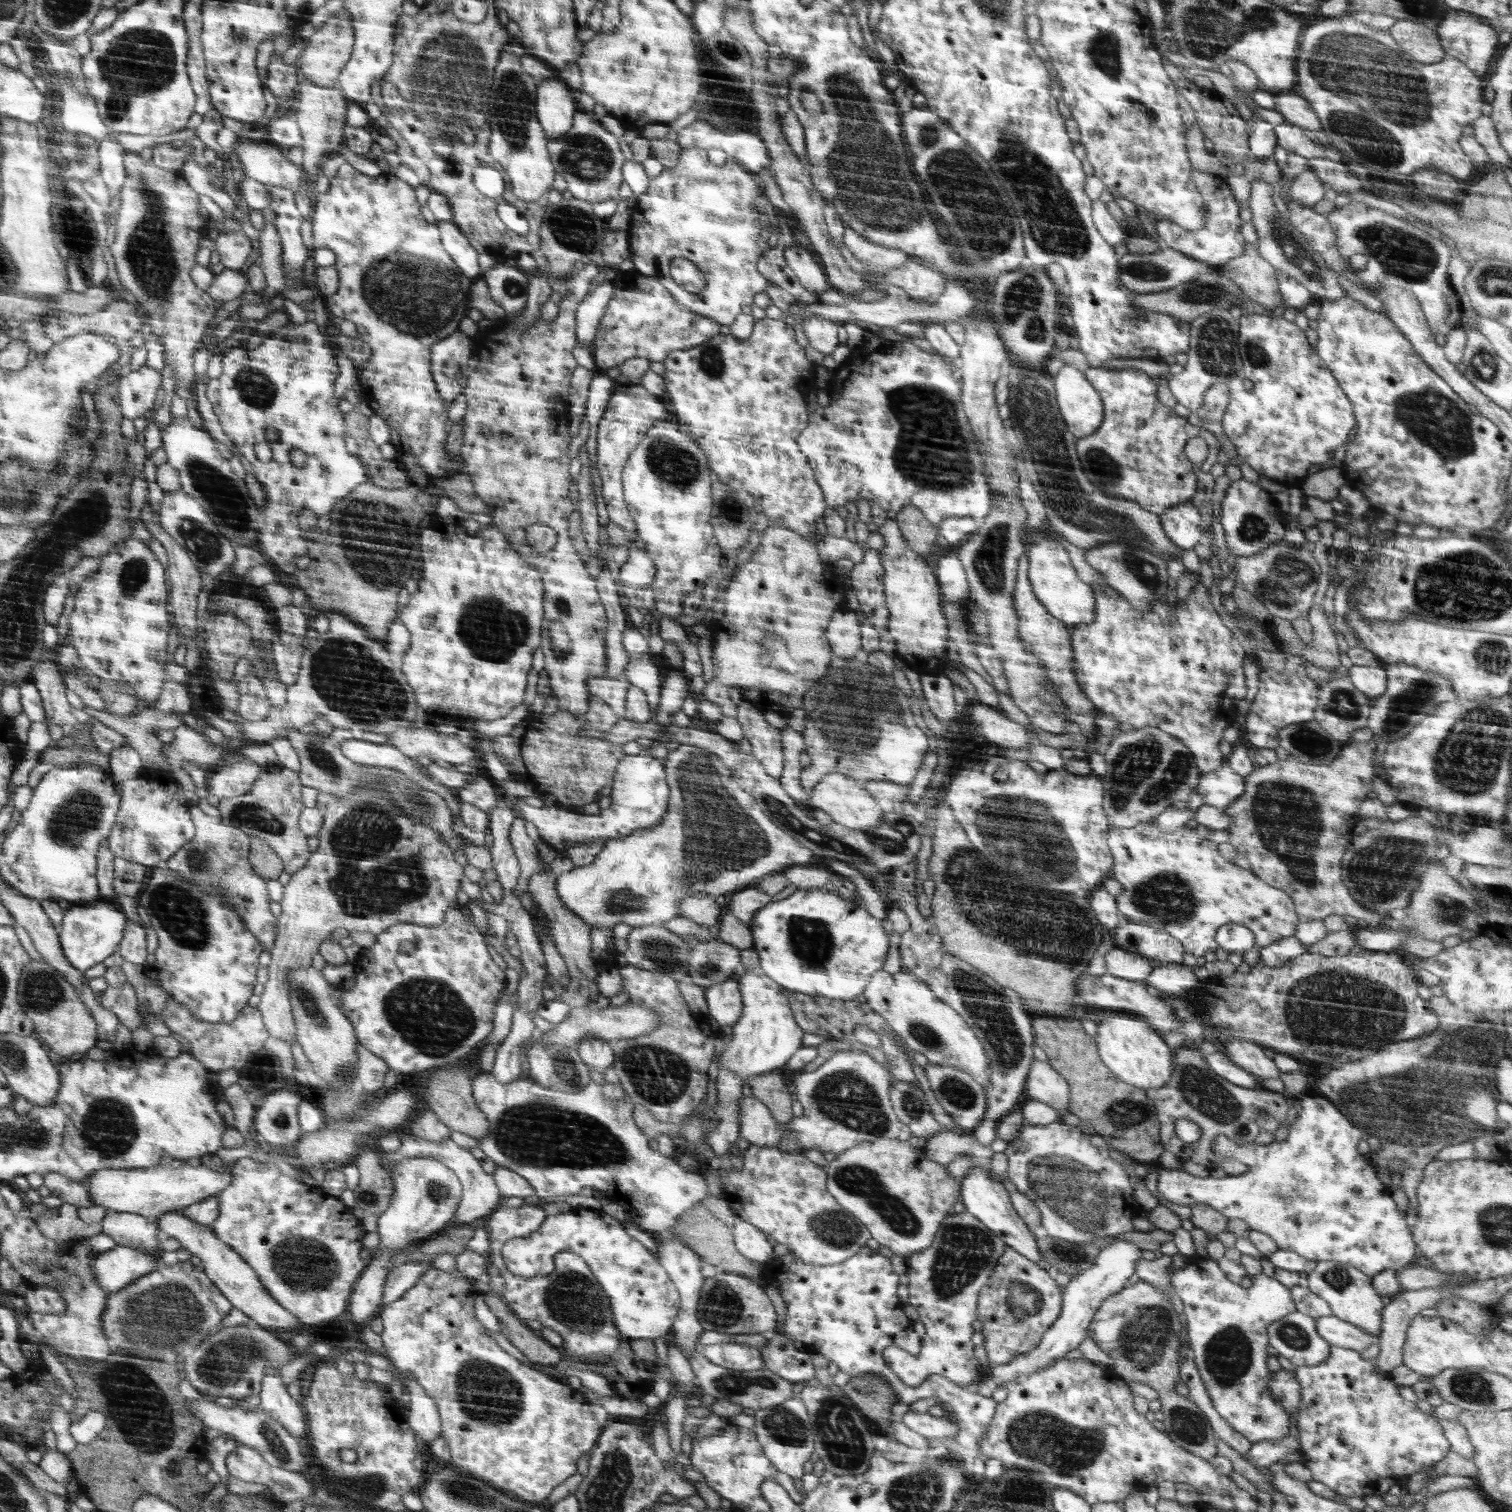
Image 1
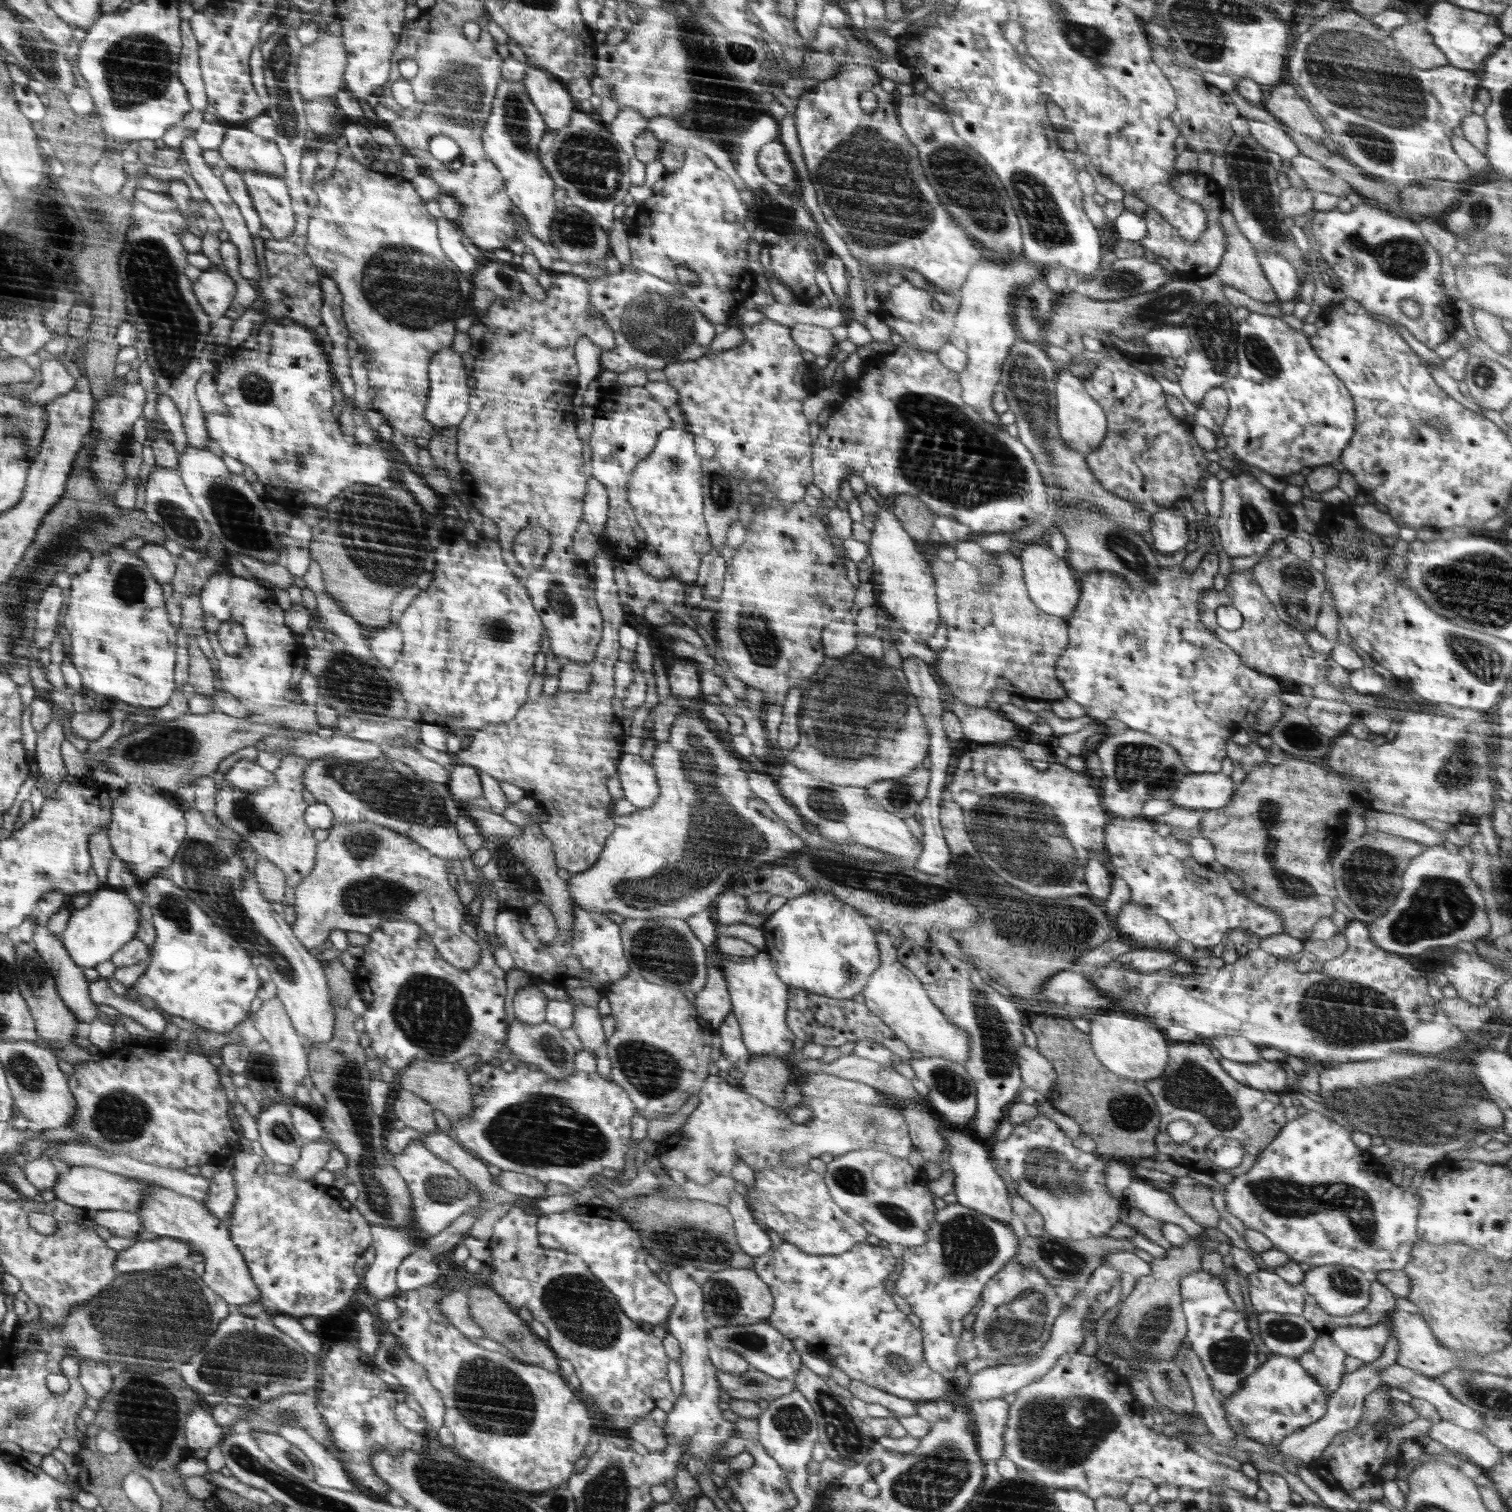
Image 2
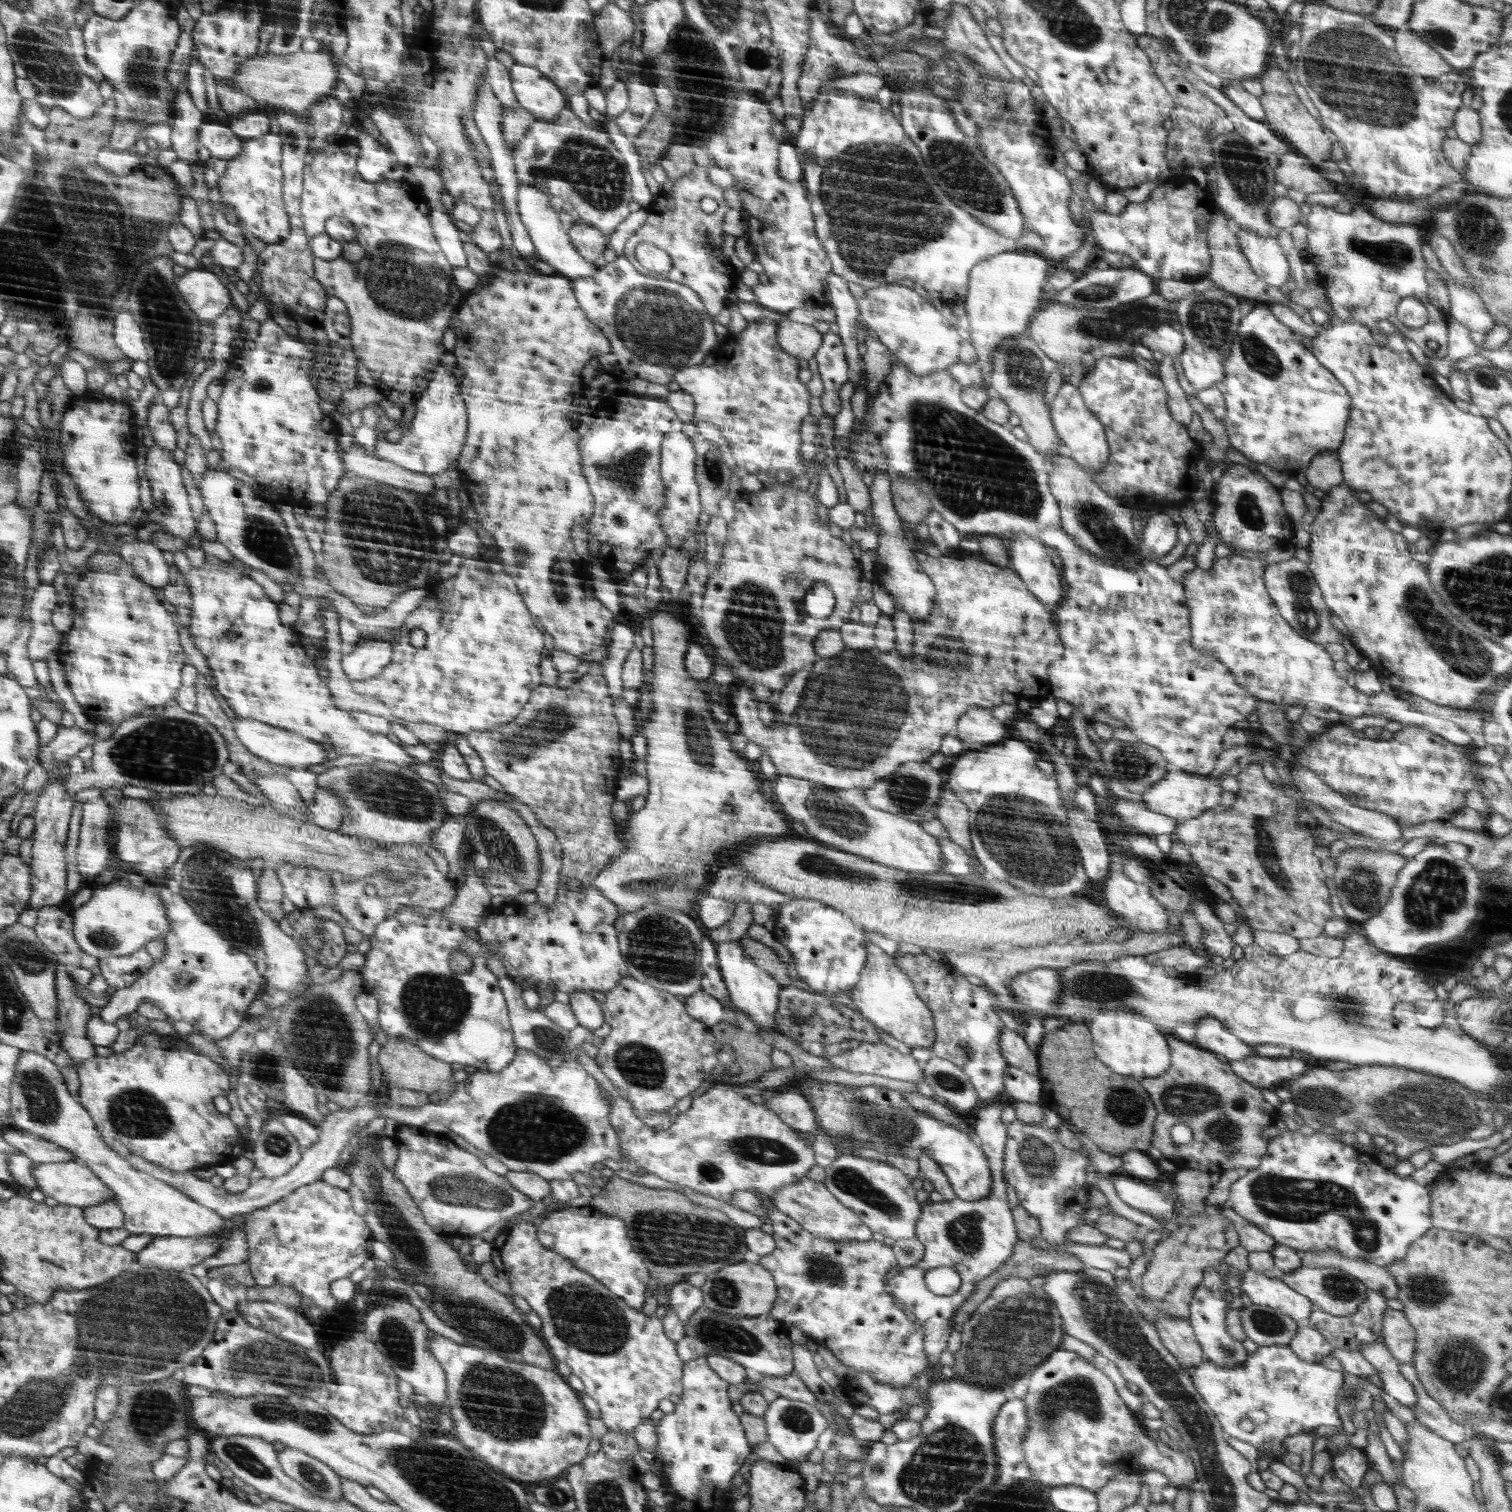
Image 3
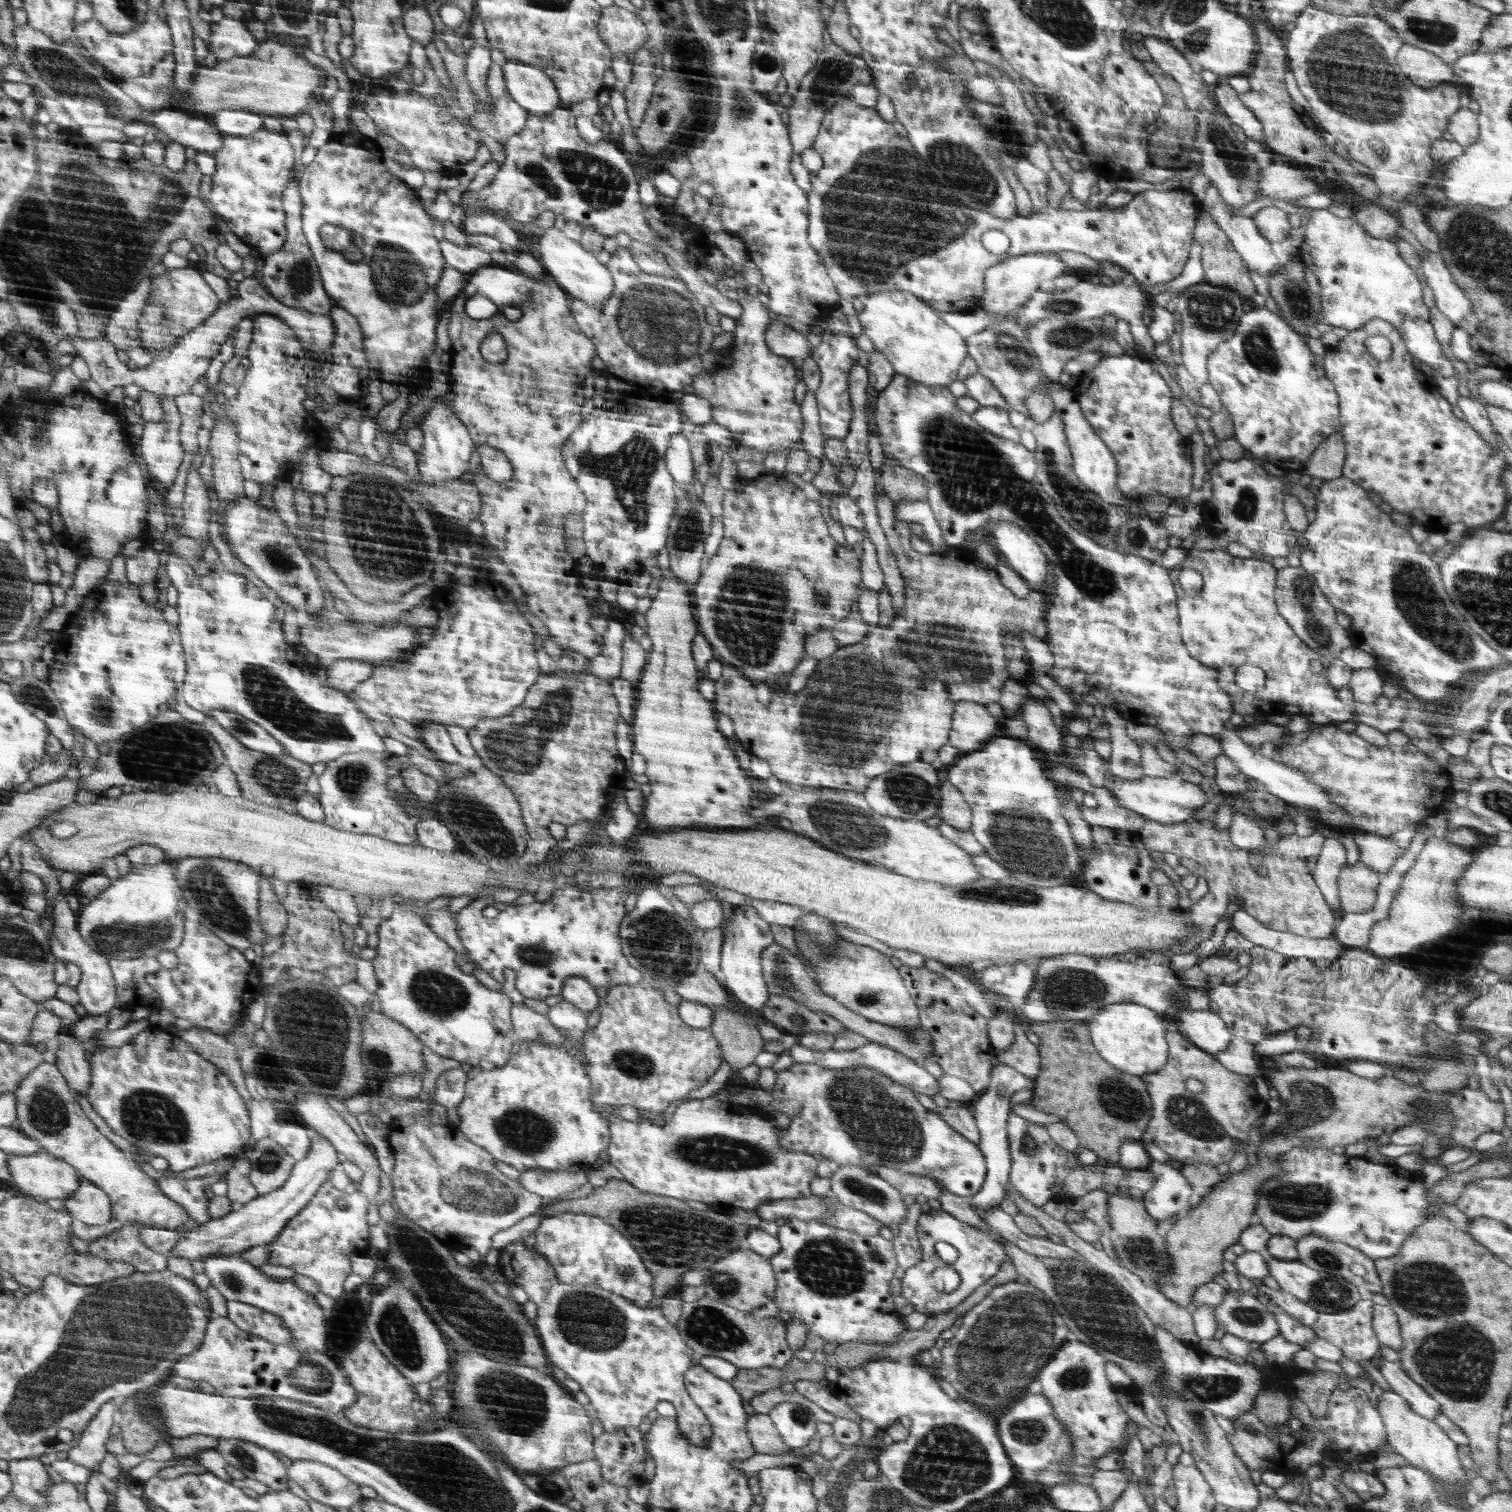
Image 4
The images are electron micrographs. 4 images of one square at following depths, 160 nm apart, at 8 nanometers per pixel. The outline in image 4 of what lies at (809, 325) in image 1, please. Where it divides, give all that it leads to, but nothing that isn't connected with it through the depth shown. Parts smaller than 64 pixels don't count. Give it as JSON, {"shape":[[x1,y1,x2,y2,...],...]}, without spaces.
{"shape":[[775,318,770,322,766,341,774,354,803,360,811,356,812,347,806,337]]}

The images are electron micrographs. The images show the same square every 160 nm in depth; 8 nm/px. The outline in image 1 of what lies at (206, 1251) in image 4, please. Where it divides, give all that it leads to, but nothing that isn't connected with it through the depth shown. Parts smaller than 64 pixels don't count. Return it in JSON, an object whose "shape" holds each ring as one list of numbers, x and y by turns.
{"shape":[[117,1245,110,1251,97,1254,93,1261,93,1274,94,1280,109,1295,162,1266,162,1261,148,1252]]}

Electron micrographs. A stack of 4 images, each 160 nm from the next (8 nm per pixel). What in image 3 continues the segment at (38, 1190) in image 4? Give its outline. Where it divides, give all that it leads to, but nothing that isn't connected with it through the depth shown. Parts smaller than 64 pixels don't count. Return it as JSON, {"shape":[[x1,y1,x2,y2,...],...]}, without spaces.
{"shape":[[66,1161,53,1163,36,1163,32,1169,35,1178,36,1187,41,1190,45,1196,51,1196,60,1204,69,1206,98,1206,99,1202,115,1200,112,1187,106,1186,105,1181,100,1179,100,1175,82,1162]]}

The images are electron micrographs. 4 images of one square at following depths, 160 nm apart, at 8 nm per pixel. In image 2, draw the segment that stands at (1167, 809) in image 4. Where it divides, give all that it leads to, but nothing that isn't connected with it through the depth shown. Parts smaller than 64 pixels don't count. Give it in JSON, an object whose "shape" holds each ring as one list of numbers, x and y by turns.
{"shape":[[1222,772,1218,773,1190,773,1184,780,1178,783,1176,790,1172,792,1169,800,1176,805,1176,807,1183,807,1186,809,1220,809,1226,806,1232,799,1236,788,1233,787,1232,778,1224,775]]}

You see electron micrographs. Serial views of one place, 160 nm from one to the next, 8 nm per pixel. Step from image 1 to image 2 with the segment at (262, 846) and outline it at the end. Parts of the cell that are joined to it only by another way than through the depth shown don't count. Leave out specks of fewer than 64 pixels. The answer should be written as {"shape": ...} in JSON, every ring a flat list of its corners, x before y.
{"shape":[[258,857,256,862,256,881,262,896,271,902,284,903,285,877,280,868,276,867,270,859]]}

